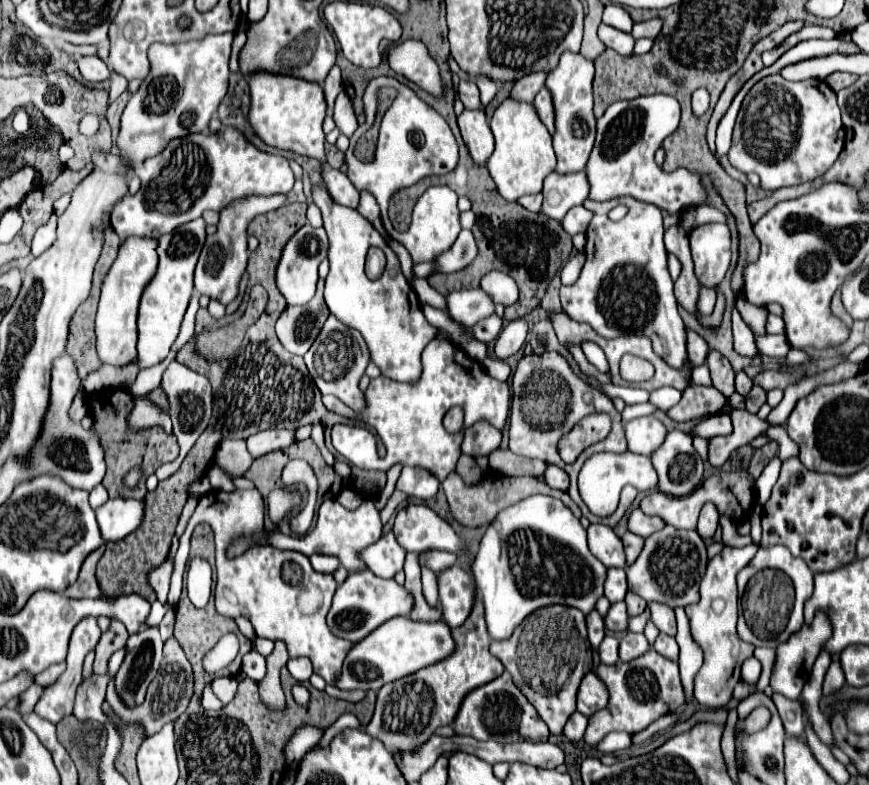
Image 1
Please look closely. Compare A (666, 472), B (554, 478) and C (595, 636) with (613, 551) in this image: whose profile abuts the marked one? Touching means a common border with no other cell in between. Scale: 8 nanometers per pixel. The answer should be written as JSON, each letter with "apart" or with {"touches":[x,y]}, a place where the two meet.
{"A":"apart","B":"apart","C":"apart"}

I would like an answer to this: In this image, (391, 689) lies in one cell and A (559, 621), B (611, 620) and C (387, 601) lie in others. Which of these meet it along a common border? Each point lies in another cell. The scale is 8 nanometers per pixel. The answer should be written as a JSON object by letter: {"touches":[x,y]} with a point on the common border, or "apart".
{"A":{"touches":[495,656]},"B":"apart","C":"apart"}

